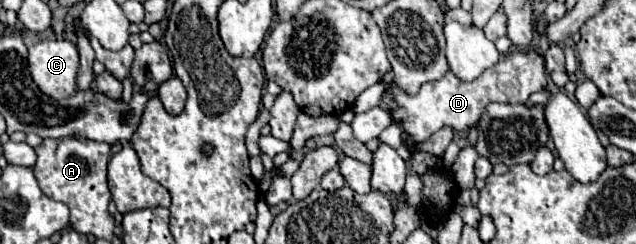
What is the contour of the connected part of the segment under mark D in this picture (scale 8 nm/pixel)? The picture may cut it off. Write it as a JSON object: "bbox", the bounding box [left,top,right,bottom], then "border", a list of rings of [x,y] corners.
{"bbox":[387,49,545,141],"border":[[[529,49],[529,51],[513,51],[501,57],[497,65],[493,65],[489,71],[485,71],[479,79],[473,83],[459,81],[451,71],[441,79],[433,83],[425,83],[417,95],[403,95],[393,85],[387,85],[395,93],[395,101],[399,103],[397,111],[391,111],[395,121],[403,121],[403,129],[409,135],[411,141],[423,141],[441,127],[449,125],[457,131],[463,131],[467,127],[475,127],[479,117],[485,111],[485,105],[489,101],[503,101],[503,103],[525,103],[531,93],[537,93],[545,89],[545,61],[543,57]]]}

